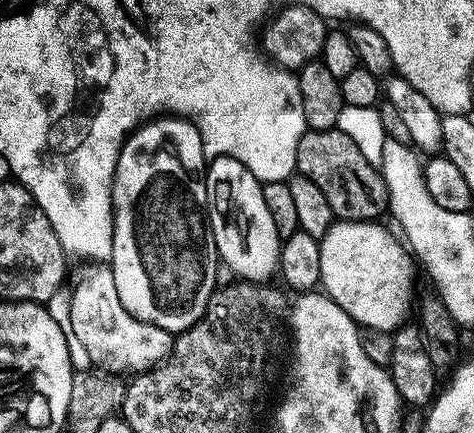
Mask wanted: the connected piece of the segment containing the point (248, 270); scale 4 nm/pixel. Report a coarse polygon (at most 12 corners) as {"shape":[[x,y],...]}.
{"shape":[[229,156],[205,170],[207,221],[236,279],[266,282],[281,239],[263,183]]}

